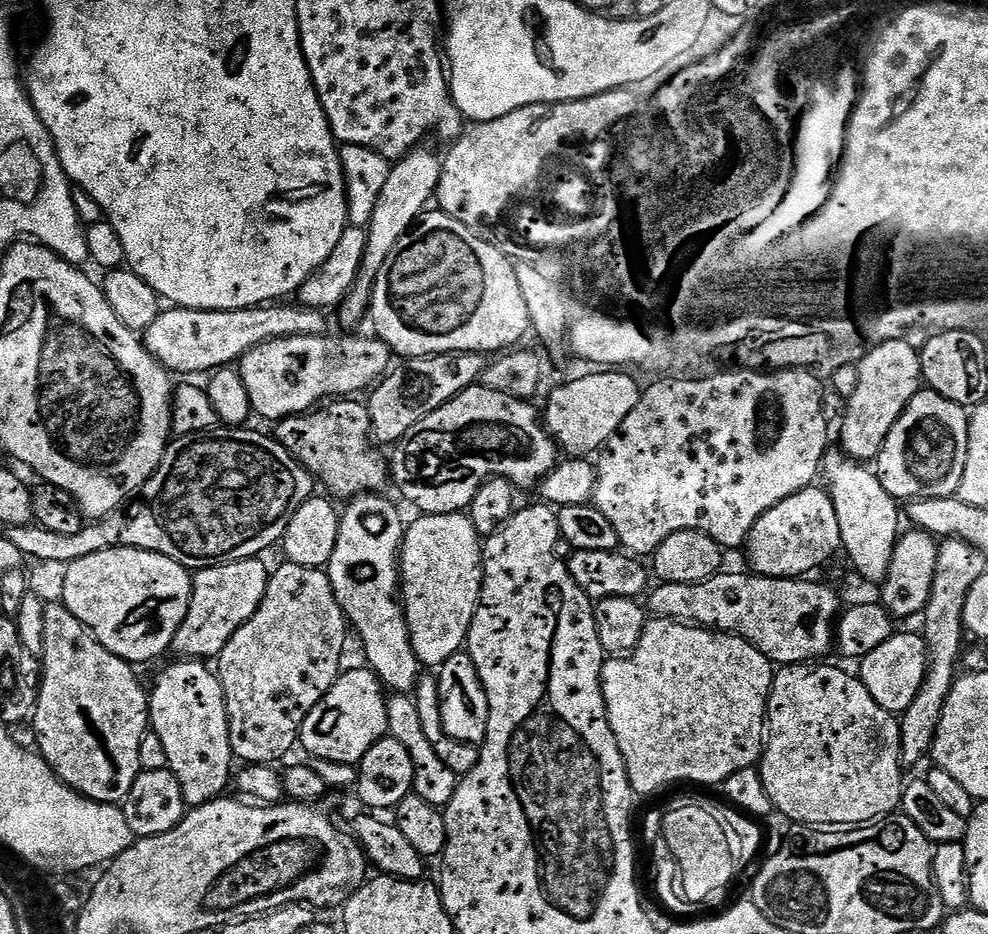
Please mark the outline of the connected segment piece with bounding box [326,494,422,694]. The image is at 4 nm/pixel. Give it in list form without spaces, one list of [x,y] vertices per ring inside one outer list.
[[[361,494],[351,501],[352,504],[348,509],[343,509],[340,517],[340,533],[338,534],[338,542],[334,546],[334,554],[330,558],[328,567],[326,569],[330,582],[332,583],[332,589],[334,594],[338,598],[338,602],[342,606],[344,615],[348,617],[348,623],[356,632],[360,635],[360,644],[364,647],[364,656],[366,659],[367,667],[371,668],[375,672],[376,677],[380,679],[381,684],[385,689],[391,690],[396,694],[412,694],[415,693],[416,684],[420,681],[422,675],[422,665],[418,657],[416,657],[416,651],[412,645],[412,639],[410,638],[410,630],[408,629],[408,619],[404,613],[404,605],[398,599],[402,592],[402,585],[400,582],[400,548],[404,544],[404,530],[406,527],[406,519],[402,513],[396,509],[396,504],[392,500],[387,500],[384,494]]]

